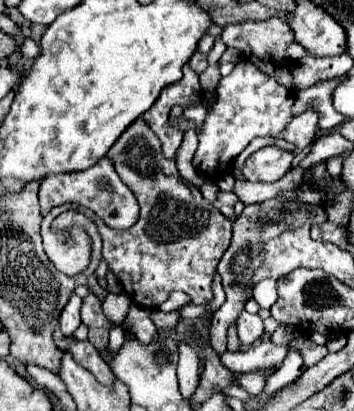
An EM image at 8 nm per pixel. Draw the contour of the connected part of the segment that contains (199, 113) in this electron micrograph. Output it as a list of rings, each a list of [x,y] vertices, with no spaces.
[[[200,102],[198,106],[190,106],[190,108],[186,108],[184,110],[184,116],[194,124],[194,128],[196,128],[196,132],[200,132],[200,128],[202,128],[202,124],[204,124],[204,120],[206,120],[206,106]]]

